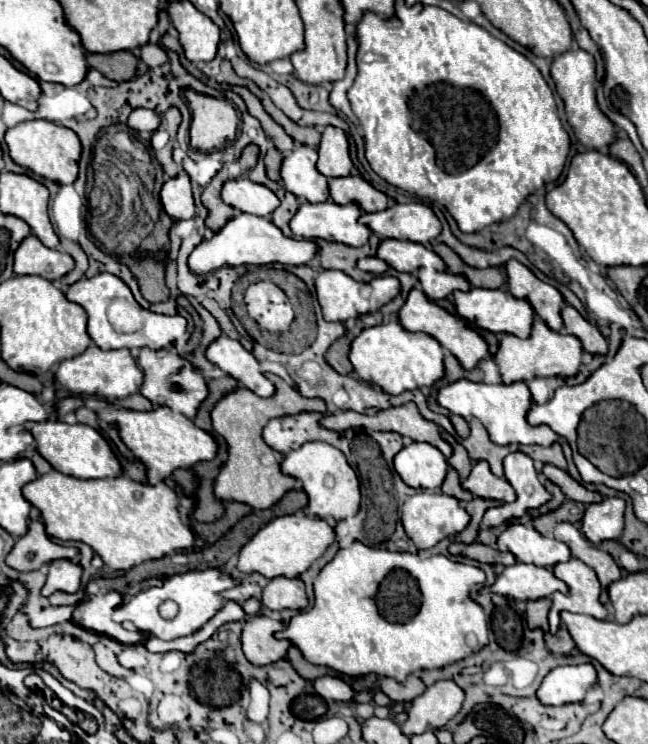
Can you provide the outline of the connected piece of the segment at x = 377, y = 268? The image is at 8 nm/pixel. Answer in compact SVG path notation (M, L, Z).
M369 256L369 258L361 258L359 262L357 262L357 266L361 268L361 270L365 270L365 272L373 272L373 274L383 274L383 272L387 272L387 264L381 260L381 258L377 258L377 256Z

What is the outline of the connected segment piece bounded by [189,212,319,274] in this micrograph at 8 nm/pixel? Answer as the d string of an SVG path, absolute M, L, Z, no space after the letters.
M239 212L233 220L227 222L227 226L213 234L213 238L203 240L189 256L189 268L195 274L209 274L221 266L239 266L239 264L271 264L281 262L289 266L303 266L309 264L319 252L317 242L313 240L295 240L287 238L271 220Z

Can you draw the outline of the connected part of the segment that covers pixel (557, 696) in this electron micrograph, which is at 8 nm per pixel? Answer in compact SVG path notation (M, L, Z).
M593 664L557 666L545 676L541 688L537 690L537 698L549 706L583 702L587 690L595 682L597 670L593 668Z

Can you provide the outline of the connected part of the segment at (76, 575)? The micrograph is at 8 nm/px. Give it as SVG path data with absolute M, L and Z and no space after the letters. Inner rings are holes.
M65 558L53 560L47 574L47 582L43 586L43 596L51 596L57 590L77 592L81 586L81 574L83 574L81 564Z

